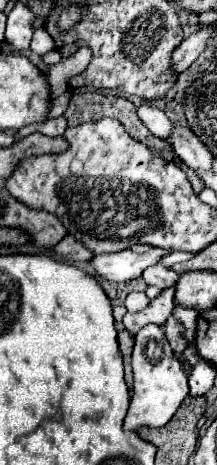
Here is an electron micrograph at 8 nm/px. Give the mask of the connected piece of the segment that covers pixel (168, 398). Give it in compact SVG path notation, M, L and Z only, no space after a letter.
M158 324L144 326L134 336L134 354L132 354L132 368L134 368L134 388L130 398L130 408L124 418L124 430L136 430L140 426L164 426L174 416L178 406L188 394L188 378L180 360L174 356L174 350Z

